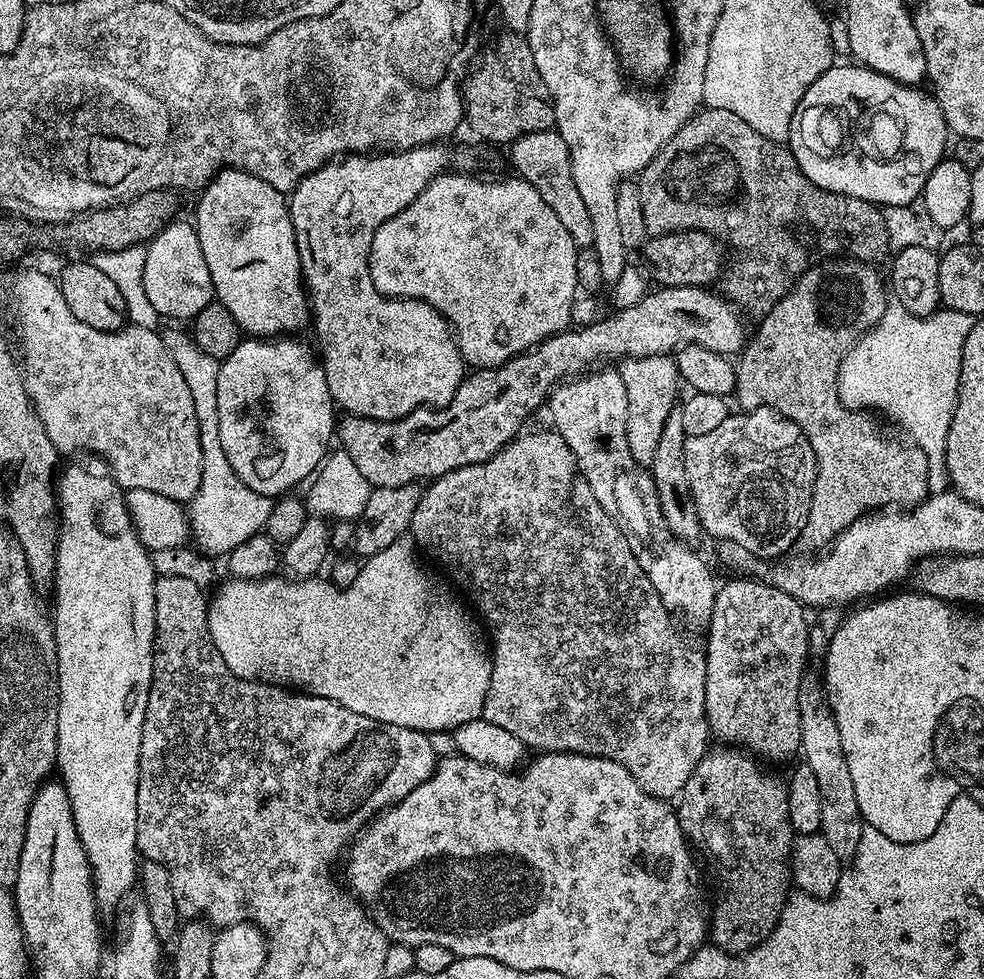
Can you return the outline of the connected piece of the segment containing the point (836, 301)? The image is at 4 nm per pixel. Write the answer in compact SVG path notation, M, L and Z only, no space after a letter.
M825 258L813 264L759 321L760 329L756 337L747 341L738 356L734 400L741 404L739 407L744 410L772 408L778 414L790 417L804 431L816 455L816 477L810 510L798 541L799 547L804 547L801 548L804 550L827 549L830 542L859 516L877 510L892 510L897 506L909 510L923 503L930 495L928 455L907 439L895 440L887 436L868 417L871 415L867 411L845 408L836 389L842 358L865 332L869 332L880 321L884 313L886 284L880 281L876 270L871 264L847 258Z

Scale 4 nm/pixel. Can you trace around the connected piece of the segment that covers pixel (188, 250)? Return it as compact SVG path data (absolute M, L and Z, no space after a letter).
M191 223L167 224L164 231L156 235L156 239L148 241L146 247L148 257L144 267L144 285L157 317L169 316L172 322L188 322L202 311L205 304L213 303L210 266L204 264L202 246L196 241L196 230Z

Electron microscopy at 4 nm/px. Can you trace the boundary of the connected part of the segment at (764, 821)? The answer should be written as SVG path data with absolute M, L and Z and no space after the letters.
M716 746L704 753L704 757L694 766L694 772L682 786L675 805L676 817L682 826L684 836L688 839L689 845L697 853L701 852L706 859L712 863L714 871L720 875L720 897L716 900L712 912L710 908L710 940L715 947L722 949L725 954L739 954L749 952L752 948L757 948L770 933L778 922L778 918L784 909L784 903L790 895L790 885L792 884L792 846L794 843L794 833L790 822L790 810L788 809L788 786L783 779L780 780L772 772L767 772L765 765L757 757L735 747L735 746Z

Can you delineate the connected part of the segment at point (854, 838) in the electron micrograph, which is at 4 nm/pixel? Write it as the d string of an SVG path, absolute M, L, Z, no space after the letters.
M805 674L798 690L798 710L800 711L800 752L803 763L814 770L818 781L818 790L822 793L822 822L820 823L820 835L834 846L834 854L840 856L841 861L851 861L856 855L856 847L862 838L866 827L864 819L860 817L858 810L858 794L854 794L854 782L850 779L850 770L846 770L846 758L842 754L842 738L838 734L836 719L832 716L832 710L828 706L828 697L822 687L821 679L816 675Z

